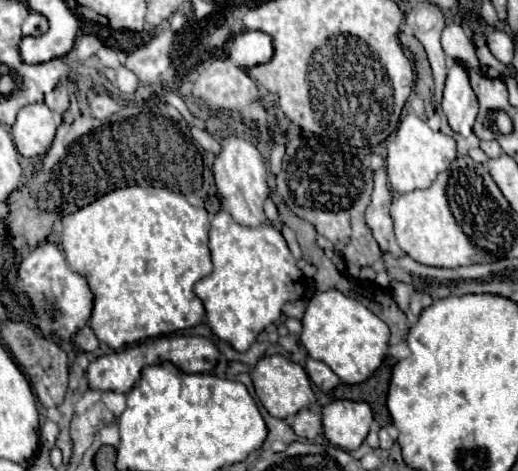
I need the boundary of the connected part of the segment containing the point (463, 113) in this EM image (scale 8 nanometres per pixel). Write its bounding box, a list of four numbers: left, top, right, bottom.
[443,61,477,137]

